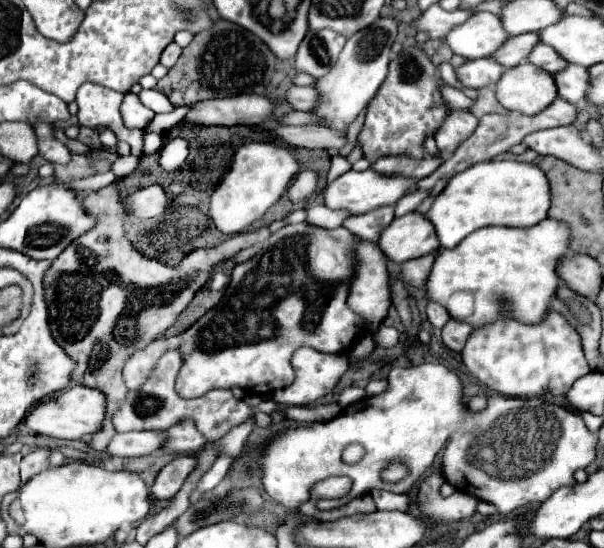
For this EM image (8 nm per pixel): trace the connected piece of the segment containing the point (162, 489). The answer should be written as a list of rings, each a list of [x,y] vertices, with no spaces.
[[[177,456],[175,460],[171,460],[159,474],[157,480],[151,488],[151,494],[159,500],[171,500],[181,484],[185,482],[185,478],[189,476],[189,472],[195,468],[195,458],[193,456]]]

